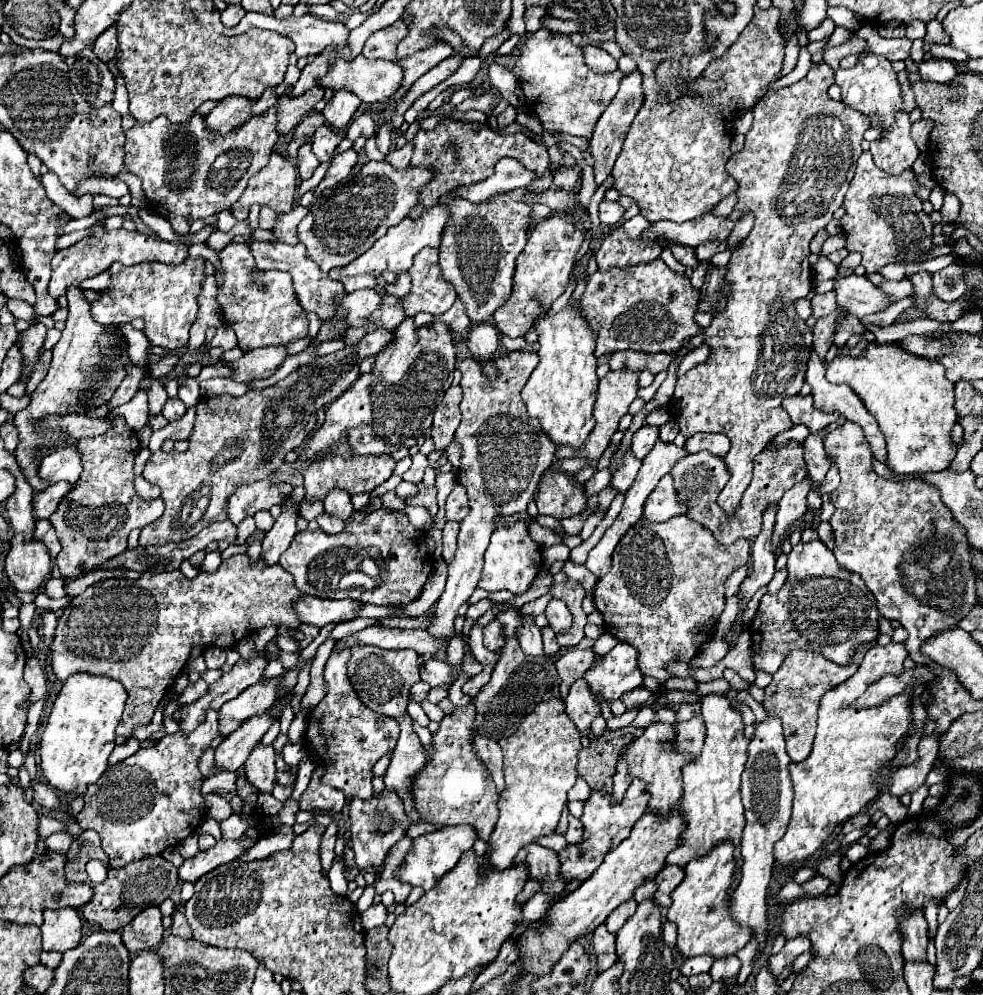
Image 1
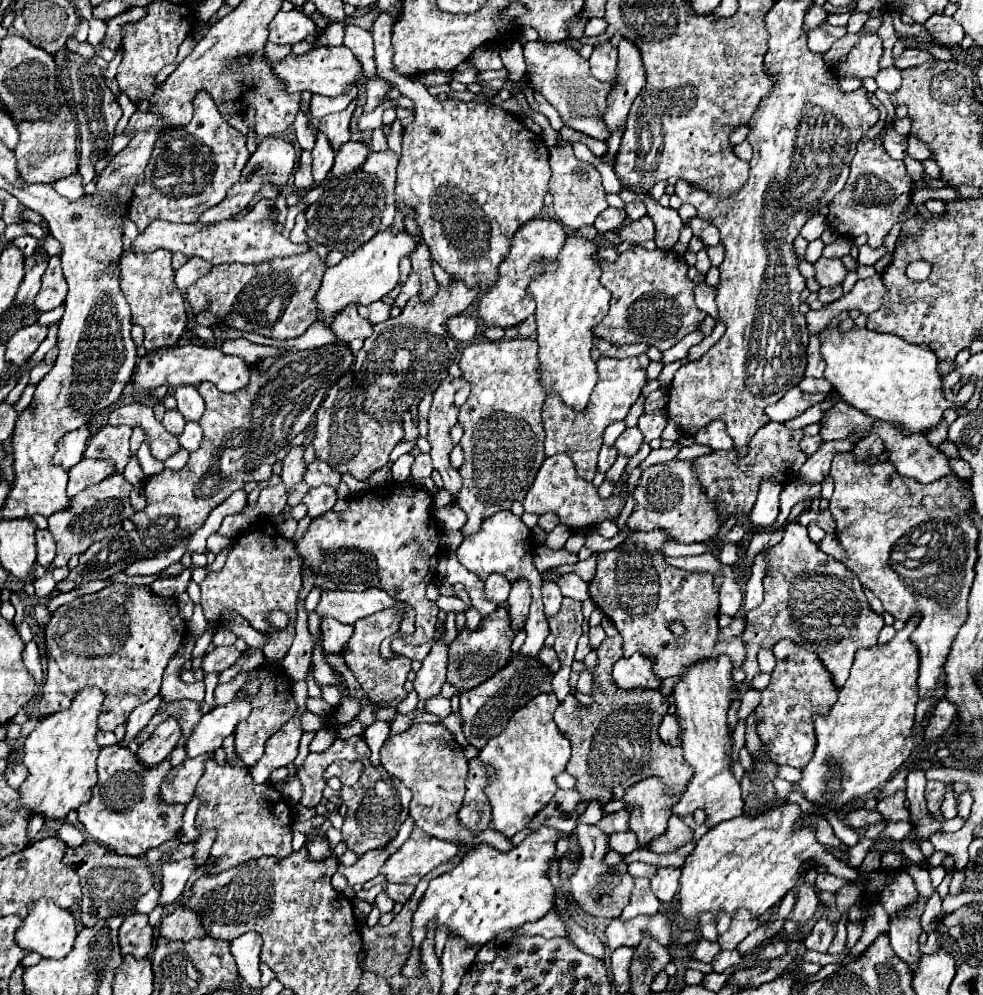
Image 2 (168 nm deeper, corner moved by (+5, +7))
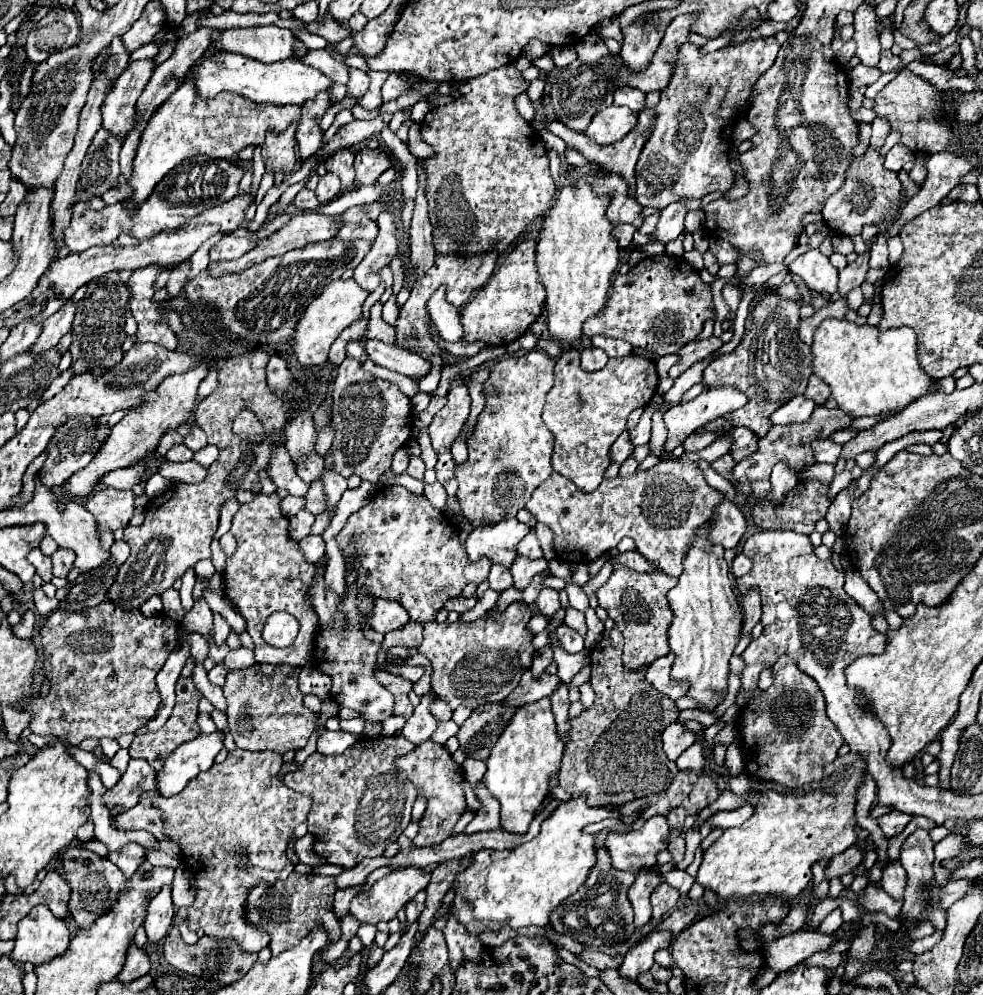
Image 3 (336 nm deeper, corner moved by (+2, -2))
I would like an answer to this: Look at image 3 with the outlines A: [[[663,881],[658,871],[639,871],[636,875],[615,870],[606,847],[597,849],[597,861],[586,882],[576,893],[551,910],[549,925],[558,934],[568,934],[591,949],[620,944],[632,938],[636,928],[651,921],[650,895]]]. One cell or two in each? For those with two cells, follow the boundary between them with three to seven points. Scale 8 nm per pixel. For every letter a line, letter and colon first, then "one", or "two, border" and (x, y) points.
A: two, border (635, 875), (627, 890), (626, 897), (632, 909), (633, 923), (637, 927)

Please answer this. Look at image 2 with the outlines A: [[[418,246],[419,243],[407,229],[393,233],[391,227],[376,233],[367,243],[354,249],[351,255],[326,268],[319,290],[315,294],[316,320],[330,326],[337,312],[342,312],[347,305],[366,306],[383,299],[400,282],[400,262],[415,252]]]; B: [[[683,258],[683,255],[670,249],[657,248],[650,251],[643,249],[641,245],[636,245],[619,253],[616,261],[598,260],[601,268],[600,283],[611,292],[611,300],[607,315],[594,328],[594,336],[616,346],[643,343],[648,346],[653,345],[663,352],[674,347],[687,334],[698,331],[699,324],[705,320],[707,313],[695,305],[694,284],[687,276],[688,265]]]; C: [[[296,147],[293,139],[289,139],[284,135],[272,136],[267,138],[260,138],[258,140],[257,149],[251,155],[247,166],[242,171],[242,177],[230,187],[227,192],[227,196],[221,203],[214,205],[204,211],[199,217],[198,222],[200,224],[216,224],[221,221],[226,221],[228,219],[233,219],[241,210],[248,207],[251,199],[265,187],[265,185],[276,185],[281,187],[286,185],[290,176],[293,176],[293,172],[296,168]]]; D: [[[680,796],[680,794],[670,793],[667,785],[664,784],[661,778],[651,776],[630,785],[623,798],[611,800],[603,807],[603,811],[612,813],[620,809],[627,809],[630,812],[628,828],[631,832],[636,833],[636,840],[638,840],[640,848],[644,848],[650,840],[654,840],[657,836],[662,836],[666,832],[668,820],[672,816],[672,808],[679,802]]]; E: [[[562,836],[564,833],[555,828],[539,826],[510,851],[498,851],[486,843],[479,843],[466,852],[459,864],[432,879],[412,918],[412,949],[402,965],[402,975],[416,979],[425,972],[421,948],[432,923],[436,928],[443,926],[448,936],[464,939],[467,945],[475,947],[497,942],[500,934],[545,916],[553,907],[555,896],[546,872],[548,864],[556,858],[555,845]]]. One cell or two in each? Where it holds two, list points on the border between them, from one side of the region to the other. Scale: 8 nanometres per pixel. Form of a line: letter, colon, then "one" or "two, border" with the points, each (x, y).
A: one
B: one
C: one
D: one
E: one

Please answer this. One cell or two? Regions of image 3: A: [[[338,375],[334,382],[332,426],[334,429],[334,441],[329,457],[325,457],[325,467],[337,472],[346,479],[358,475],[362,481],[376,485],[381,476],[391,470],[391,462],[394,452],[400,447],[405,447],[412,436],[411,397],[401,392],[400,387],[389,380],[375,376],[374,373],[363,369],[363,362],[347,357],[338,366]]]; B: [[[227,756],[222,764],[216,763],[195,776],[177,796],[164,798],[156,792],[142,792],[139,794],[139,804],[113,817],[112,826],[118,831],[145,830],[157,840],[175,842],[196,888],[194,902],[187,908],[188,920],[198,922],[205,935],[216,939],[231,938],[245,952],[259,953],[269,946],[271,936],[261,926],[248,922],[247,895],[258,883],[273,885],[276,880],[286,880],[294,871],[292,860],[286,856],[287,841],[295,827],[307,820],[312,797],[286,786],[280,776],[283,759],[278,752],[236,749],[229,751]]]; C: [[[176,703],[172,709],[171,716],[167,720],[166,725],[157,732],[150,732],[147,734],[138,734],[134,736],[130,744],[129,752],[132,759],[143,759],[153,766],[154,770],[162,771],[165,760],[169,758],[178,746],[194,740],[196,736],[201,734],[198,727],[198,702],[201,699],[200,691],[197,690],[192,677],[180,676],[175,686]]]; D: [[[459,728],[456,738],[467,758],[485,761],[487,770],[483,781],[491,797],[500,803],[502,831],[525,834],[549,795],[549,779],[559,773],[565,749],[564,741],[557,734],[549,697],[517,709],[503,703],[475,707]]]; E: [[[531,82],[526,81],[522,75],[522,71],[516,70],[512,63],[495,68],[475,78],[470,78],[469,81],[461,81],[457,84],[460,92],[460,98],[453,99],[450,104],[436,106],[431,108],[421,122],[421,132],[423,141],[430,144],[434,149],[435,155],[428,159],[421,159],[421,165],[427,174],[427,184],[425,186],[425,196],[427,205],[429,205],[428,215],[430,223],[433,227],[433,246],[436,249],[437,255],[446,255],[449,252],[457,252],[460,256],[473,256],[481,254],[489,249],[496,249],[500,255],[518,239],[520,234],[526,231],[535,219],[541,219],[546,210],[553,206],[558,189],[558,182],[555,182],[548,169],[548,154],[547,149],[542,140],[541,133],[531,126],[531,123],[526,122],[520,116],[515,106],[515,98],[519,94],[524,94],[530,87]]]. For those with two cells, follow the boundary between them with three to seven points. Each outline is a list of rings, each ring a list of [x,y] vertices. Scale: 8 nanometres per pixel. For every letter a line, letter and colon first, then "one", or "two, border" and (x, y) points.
A: one
B: two, border (139, 801), (146, 799), (160, 811), (163, 824), (162, 830), (169, 839)
C: one
D: two, border (515, 709), (505, 728), (491, 747), (487, 758), (484, 760)
E: one

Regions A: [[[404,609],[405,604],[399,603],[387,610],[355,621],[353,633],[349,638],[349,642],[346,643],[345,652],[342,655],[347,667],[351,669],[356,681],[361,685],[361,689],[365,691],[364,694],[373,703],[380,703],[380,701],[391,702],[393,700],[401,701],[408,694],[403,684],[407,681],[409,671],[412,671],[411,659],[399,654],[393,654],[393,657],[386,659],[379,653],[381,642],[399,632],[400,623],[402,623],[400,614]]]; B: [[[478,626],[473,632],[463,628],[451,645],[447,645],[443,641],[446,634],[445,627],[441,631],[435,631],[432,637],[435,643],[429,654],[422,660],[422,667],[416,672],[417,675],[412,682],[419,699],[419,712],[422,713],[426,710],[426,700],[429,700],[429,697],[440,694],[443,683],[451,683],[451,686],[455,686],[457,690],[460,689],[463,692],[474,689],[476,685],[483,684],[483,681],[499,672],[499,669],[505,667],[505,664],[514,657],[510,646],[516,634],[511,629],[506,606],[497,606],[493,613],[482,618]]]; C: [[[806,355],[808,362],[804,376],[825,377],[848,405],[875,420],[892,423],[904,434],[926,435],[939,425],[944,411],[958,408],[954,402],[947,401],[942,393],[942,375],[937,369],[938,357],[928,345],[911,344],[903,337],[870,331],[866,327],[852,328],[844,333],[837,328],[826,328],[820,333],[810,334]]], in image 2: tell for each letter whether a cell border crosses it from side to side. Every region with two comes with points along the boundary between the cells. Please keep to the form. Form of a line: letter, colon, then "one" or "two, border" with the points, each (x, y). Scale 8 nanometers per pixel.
A: one
B: two, border (449, 645), (445, 673), (446, 681)
C: two, border (820, 333), (819, 352), (825, 365), (823, 376)

